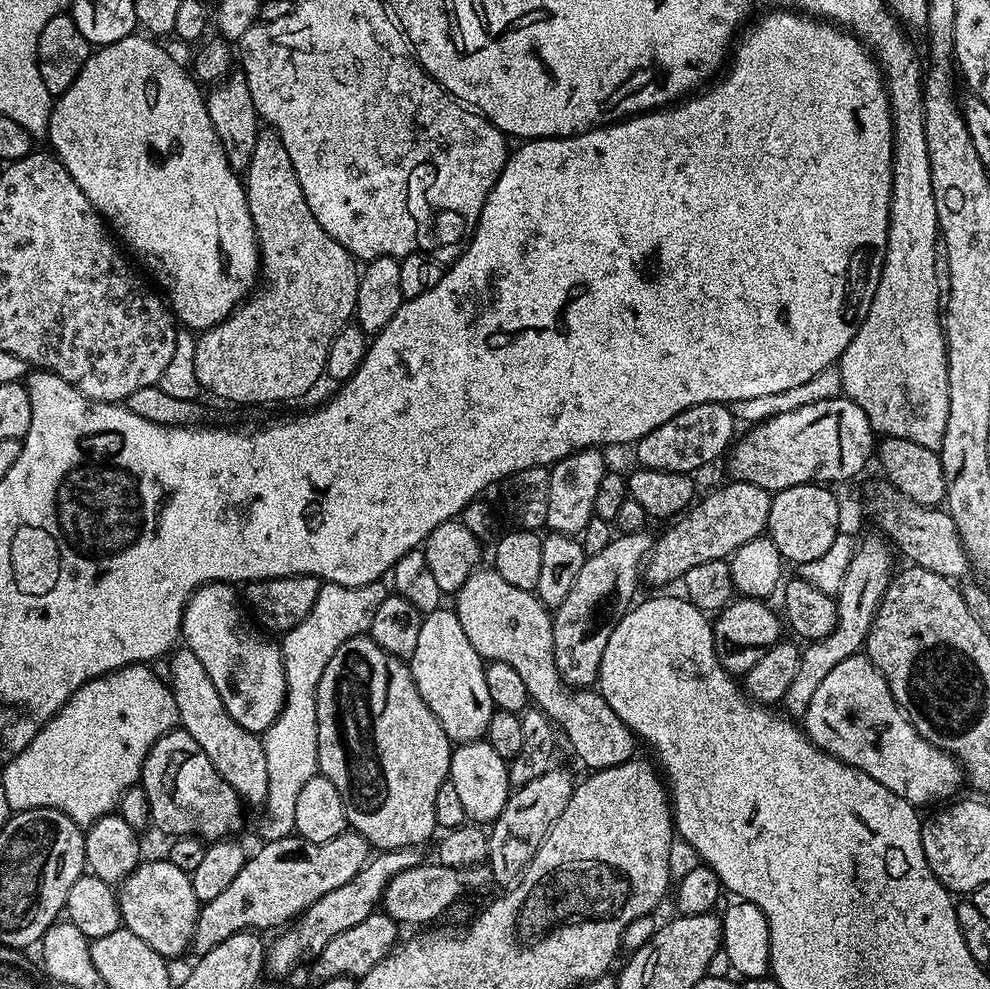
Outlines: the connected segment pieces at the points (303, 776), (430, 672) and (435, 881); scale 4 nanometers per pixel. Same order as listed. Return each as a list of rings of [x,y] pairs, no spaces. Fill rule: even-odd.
[[[327,582],[321,583],[320,593],[306,618],[298,622],[282,636],[282,651],[284,654],[284,674],[286,676],[286,698],[284,699],[284,709],[278,714],[278,718],[270,729],[271,740],[265,743],[264,753],[266,754],[266,774],[268,775],[268,798],[266,809],[272,821],[260,832],[260,840],[267,842],[286,838],[293,835],[296,823],[294,822],[294,806],[298,802],[298,790],[310,782],[318,774],[320,763],[318,762],[318,722],[316,721],[316,691],[318,682],[322,678],[322,670],[326,670],[326,662],[334,658],[334,650],[342,646],[350,638],[367,633],[374,622],[373,611],[376,611],[376,599],[368,596],[343,596],[338,594],[335,584]]]
[[[441,606],[424,616],[410,667],[422,702],[430,706],[453,745],[469,744],[487,737],[494,709],[490,690],[486,690],[486,664],[478,650],[470,646],[470,638],[462,634],[462,622],[458,622],[451,607]]]
[[[422,862],[410,870],[402,870],[398,874],[388,879],[386,890],[382,894],[382,908],[388,916],[394,918],[397,924],[407,926],[407,924],[426,924],[428,926],[431,920],[436,920],[463,892],[468,892],[471,888],[480,888],[484,883],[489,883],[490,873],[487,867],[473,866],[471,868],[451,868],[439,862]]]

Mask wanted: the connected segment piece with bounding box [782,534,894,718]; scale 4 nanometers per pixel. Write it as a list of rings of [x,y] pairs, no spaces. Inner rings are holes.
[[[883,535],[868,536],[864,541],[855,545],[850,566],[846,570],[846,578],[842,578],[842,586],[834,597],[837,608],[837,624],[830,634],[821,640],[813,640],[800,653],[798,671],[790,681],[790,687],[782,701],[782,708],[789,717],[803,718],[810,706],[810,698],[814,698],[814,690],[818,690],[818,682],[838,666],[847,656],[855,656],[865,647],[868,631],[878,606],[888,588],[888,581],[894,575],[892,568],[893,549]]]

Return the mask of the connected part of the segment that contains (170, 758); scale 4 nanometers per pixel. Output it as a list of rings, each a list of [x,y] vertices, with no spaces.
[[[175,728],[163,735],[147,752],[141,772],[140,787],[147,796],[150,806],[149,821],[169,837],[197,836],[211,842],[213,840],[227,839],[235,835],[242,824],[242,798],[232,786],[214,769],[213,763],[201,751],[198,742],[181,728]]]

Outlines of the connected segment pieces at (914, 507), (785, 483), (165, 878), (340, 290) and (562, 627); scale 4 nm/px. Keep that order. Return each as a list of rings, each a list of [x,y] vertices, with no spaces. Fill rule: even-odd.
[[[877,480],[877,484],[869,490],[868,497],[864,500],[865,506],[868,507],[868,516],[881,528],[877,529],[891,541],[895,551],[899,555],[901,552],[908,559],[905,561],[909,565],[925,568],[953,582],[959,581],[959,576],[970,572],[968,554],[954,526],[954,518],[947,510],[940,506],[914,502],[887,480]]]
[[[847,398],[810,402],[810,406],[798,406],[798,410],[790,410],[790,414],[778,414],[774,418],[763,420],[761,424],[753,424],[745,432],[748,433],[744,437],[741,435],[727,453],[728,472],[732,475],[729,477],[733,481],[741,480],[758,486],[769,494],[803,484],[837,486],[843,480],[854,479],[867,466],[868,459],[871,456],[873,459],[874,456],[874,433],[870,422],[862,406]]]
[[[166,858],[142,862],[119,885],[118,899],[123,927],[138,934],[158,955],[173,958],[189,951],[201,906],[189,873],[178,870]]]
[[[262,130],[258,134],[258,142],[254,142],[254,158],[250,158],[250,166],[246,173],[246,191],[248,194],[248,209],[250,218],[254,222],[256,231],[256,244],[260,248],[260,266],[263,279],[259,281],[258,287],[249,295],[248,299],[240,304],[222,322],[218,322],[213,328],[205,328],[196,336],[196,349],[194,350],[194,370],[198,370],[198,382],[205,393],[213,392],[232,404],[276,404],[279,400],[296,400],[304,396],[316,383],[320,376],[325,375],[326,354],[330,350],[330,342],[342,329],[353,319],[356,311],[356,299],[358,298],[358,275],[357,261],[345,248],[338,246],[318,226],[314,214],[310,214],[310,206],[306,206],[306,198],[302,194],[302,186],[298,186],[298,174],[294,174],[294,166],[290,162],[290,154],[286,154],[286,146],[282,146],[282,138],[274,130]]]
[[[647,531],[617,535],[606,550],[587,557],[578,578],[574,578],[574,586],[570,586],[570,594],[552,612],[554,666],[558,666],[558,674],[569,688],[591,689],[599,681],[606,642],[610,642],[614,626],[633,603],[636,583],[642,580],[642,562],[652,551],[654,540],[648,535]]]

